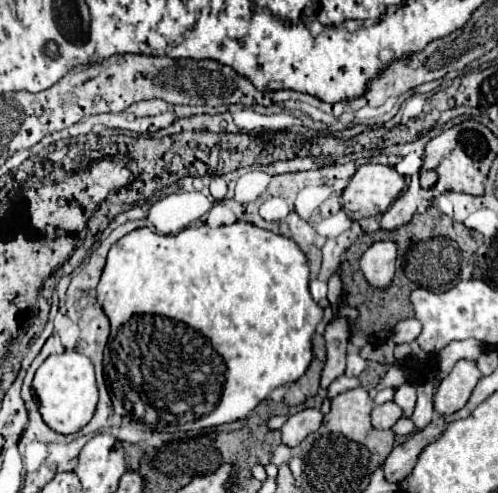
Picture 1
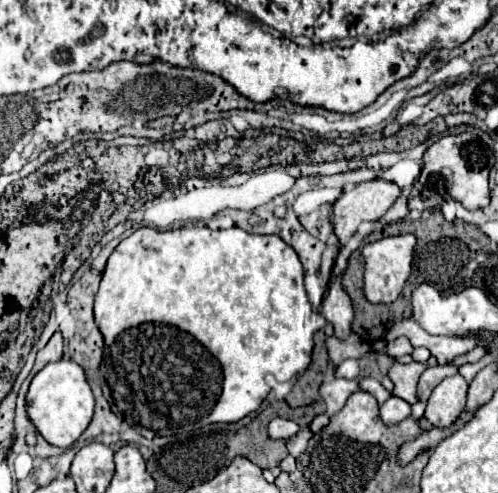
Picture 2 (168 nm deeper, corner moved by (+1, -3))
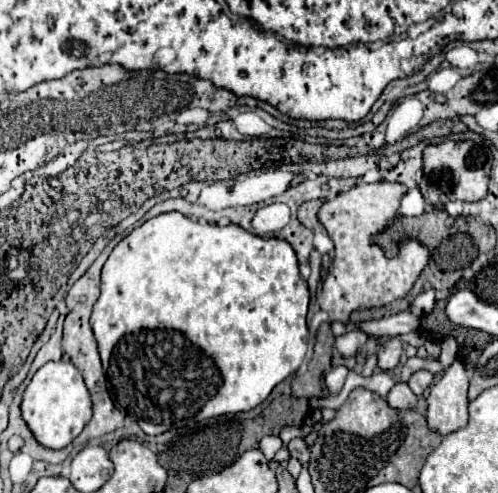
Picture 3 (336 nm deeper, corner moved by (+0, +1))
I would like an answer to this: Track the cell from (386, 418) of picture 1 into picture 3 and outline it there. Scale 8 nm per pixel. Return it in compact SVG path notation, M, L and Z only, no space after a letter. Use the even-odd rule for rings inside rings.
M397 382L397 384L389 390L389 394L387 394L387 402L389 402L393 408L409 410L409 408L415 408L415 406L417 406L417 396L415 396L413 390L409 388L409 384Z

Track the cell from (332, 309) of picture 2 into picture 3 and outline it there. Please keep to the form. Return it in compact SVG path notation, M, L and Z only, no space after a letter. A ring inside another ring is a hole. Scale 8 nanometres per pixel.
M375 182L375 184L359 184L337 198L325 202L317 218L325 226L329 238L335 244L335 256L331 270L323 282L323 294L319 306L329 314L331 322L349 322L349 314L355 310L365 310L365 308L379 308L385 306L401 296L405 296L417 276L421 272L403 272L403 268L395 268L395 260L403 260L413 254L429 254L425 246L415 244L413 240L401 244L401 252L395 258L387 258L383 250L373 244L373 236L383 232L387 228L389 220L395 220L399 216L399 204L401 198L405 196L407 186L399 182Z

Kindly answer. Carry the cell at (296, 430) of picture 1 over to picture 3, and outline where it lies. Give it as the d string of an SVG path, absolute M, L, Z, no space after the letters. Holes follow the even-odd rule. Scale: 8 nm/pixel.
M293 438L289 444L287 444L287 450L289 450L289 454L293 456L293 458L297 458L297 460L307 460L307 454L309 454L309 450L307 450L307 444L305 444L305 440L303 438Z

